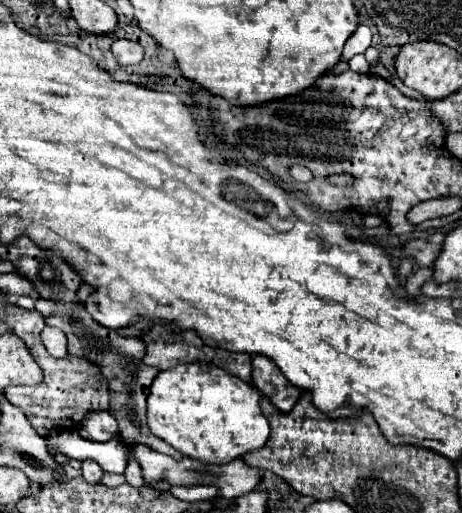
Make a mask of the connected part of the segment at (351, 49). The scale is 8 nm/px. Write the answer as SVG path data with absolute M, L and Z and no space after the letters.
M365 24L357 26L357 32L351 34L351 38L345 44L343 50L343 60L351 60L355 54L363 54L371 46L371 30Z

